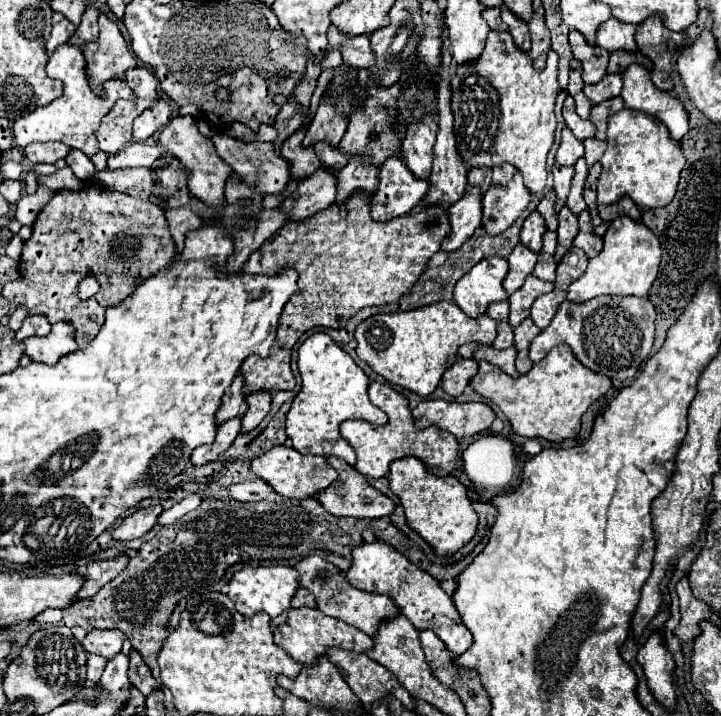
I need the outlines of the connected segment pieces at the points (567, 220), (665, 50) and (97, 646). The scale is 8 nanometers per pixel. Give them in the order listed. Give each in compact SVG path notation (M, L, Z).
M562 207L562 211L558 213L558 221L560 221L560 227L558 227L558 247L556 247L556 261L560 261L564 257L564 253L572 247L572 241L578 233L578 217L572 215L572 211L568 207Z
M648 17L644 23L638 25L636 43L642 55L650 57L654 63L652 81L658 89L670 91L670 75L672 75L672 55L676 47L682 47L686 41L686 33L674 33L664 27L662 19Z
M92 629L82 639L82 647L88 653L112 659L122 649L124 639L126 637L118 629Z

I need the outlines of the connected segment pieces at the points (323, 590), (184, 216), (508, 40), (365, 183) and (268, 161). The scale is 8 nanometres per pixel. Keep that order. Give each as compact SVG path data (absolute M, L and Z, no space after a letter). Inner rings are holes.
M320 555L304 557L294 569L300 573L300 587L308 589L316 597L316 607L322 613L326 613L330 617L336 617L336 619L342 619L342 621L362 629L366 635L374 635L376 629L378 629L378 623L386 617L396 615L396 611L398 611L394 601L388 599L386 595L358 591L356 587L352 587L346 581L346 577L342 575L342 571L336 565L332 565L330 561L326 561L324 557L320 557Z
M178 207L178 209L166 209L166 219L168 219L168 227L172 233L172 239L178 247L178 251L182 251L184 245L184 233L188 229L198 227L198 215L194 215L188 207Z
M492 29L488 33L488 41L482 55L474 63L458 65L450 87L452 87L454 133L462 159L470 167L476 165L494 167L498 163L508 161L520 169L520 173L524 175L524 183L532 193L540 191L546 185L546 155L554 143L554 129L556 129L554 101L558 95L558 55L550 49L546 69L536 71L532 67L530 55L520 47L516 47L508 31Z
M350 159L348 165L338 175L336 201L342 203L346 199L346 195L354 193L356 189L374 193L378 187L378 175L380 175L380 167L370 167L370 163L366 163L366 159Z
M214 135L212 137L214 141L214 147L218 151L218 155L242 177L242 181L246 183L252 183L256 185L256 189L262 193L262 195L268 195L268 193L282 193L284 187L288 185L290 181L290 165L286 163L286 159L282 159L278 153L276 153L276 147L274 143L262 143L262 141L254 141L254 143L242 143L238 139L232 139L232 137L226 137L226 135Z

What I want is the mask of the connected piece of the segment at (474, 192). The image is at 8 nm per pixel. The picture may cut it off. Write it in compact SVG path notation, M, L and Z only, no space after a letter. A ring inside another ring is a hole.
M470 187L456 203L450 205L450 225L452 231L448 241L442 243L444 251L454 251L472 237L472 233L482 225L482 191L480 187Z

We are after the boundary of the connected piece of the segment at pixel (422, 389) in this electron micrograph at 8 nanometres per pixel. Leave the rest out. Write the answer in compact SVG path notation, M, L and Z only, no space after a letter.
M438 301L438 303L418 307L418 309L412 309L412 311L372 315L356 327L354 337L358 341L358 347L356 347L358 357L362 361L366 361L376 373L380 373L388 383L410 389L420 397L428 397L438 387L438 383L442 379L442 373L454 363L458 347L464 345L464 343L470 343L470 341L490 345L496 337L496 323L488 315L480 315L478 319L464 315L452 301Z

